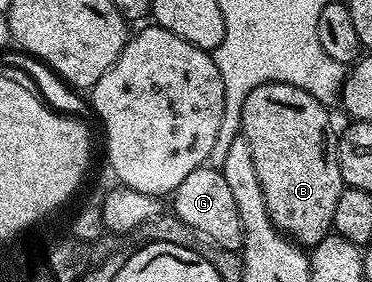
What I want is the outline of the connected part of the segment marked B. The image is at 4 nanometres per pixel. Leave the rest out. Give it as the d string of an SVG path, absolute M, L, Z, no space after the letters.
M267 82L258 85L242 104L240 132L253 151L253 163L265 195L266 209L274 225L304 247L313 247L332 230L337 200L344 191L340 171L339 143L331 127L328 108L307 91L291 84Z

